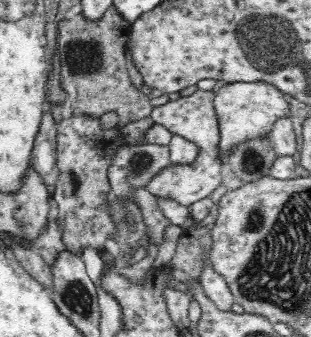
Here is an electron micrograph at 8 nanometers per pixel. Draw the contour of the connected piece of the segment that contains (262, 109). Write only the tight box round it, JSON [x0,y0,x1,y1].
[213,82,291,162]

